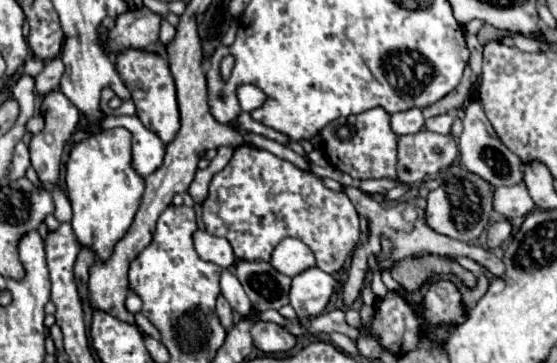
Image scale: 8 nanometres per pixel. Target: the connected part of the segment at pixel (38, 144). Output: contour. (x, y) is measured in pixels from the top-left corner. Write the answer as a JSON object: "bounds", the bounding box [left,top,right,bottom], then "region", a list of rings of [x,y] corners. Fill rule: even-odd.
{"bounds":[29,90,81,190],"region":[[[53,90],[47,96],[43,96],[39,112],[45,120],[45,128],[43,128],[43,132],[31,136],[29,154],[31,154],[31,164],[33,164],[35,172],[39,174],[41,182],[45,184],[47,190],[51,190],[53,184],[59,182],[59,162],[61,162],[63,148],[65,148],[67,141],[75,131],[81,115],[79,110],[59,90]]]}

